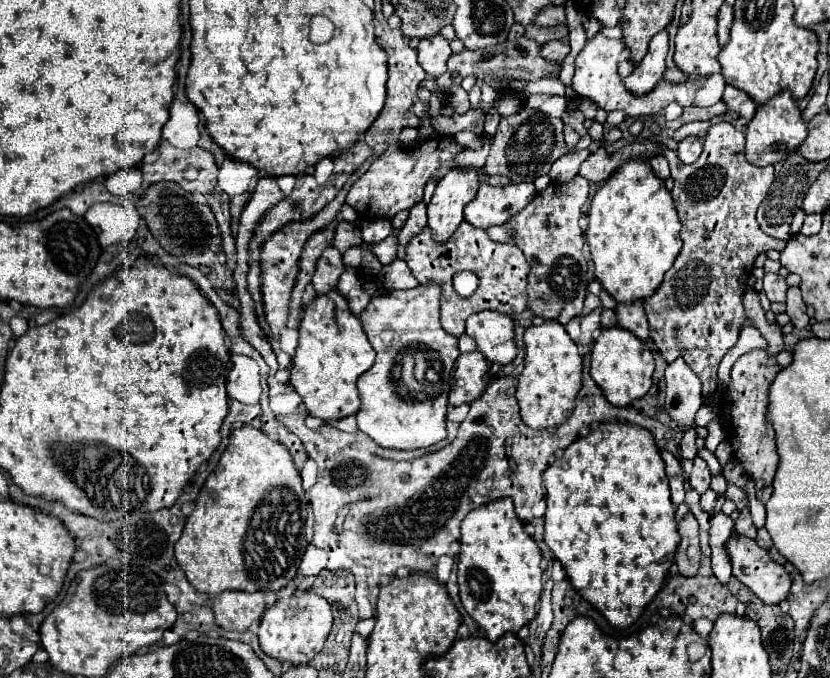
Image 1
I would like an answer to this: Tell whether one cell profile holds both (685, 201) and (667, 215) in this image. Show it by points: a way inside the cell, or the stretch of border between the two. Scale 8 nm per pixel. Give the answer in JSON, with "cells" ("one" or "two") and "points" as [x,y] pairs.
{"cells":"two","points":[[669,270],[672,268],[678,253],[680,253],[683,247],[683,241],[680,237],[681,221],[670,192]]}

